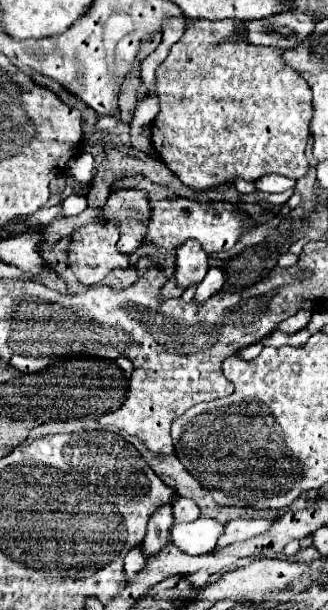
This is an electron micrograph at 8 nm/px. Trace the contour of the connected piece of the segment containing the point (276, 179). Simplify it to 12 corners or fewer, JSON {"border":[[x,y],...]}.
{"border":[[268,174],[256,182],[260,192],[284,192],[296,180]]}

